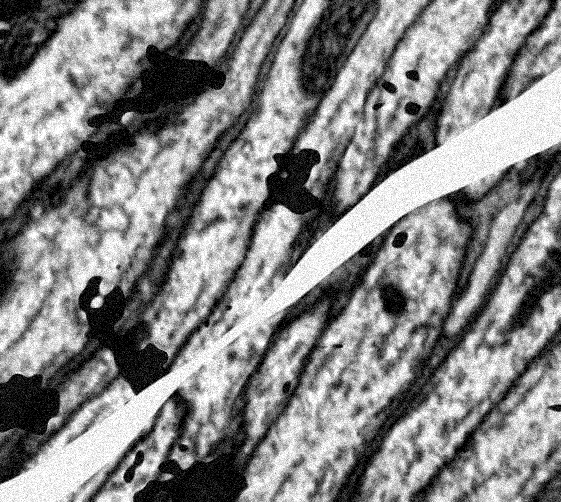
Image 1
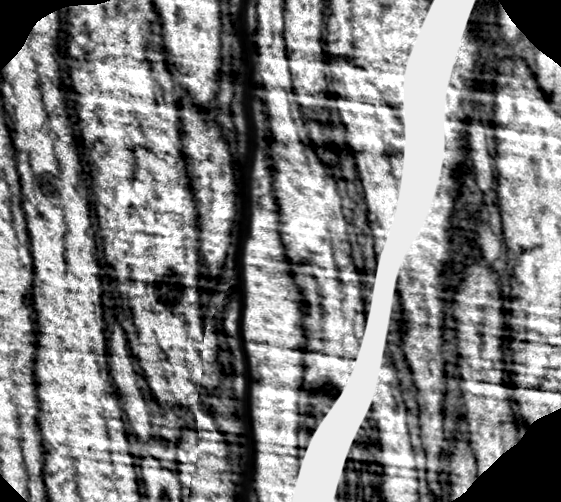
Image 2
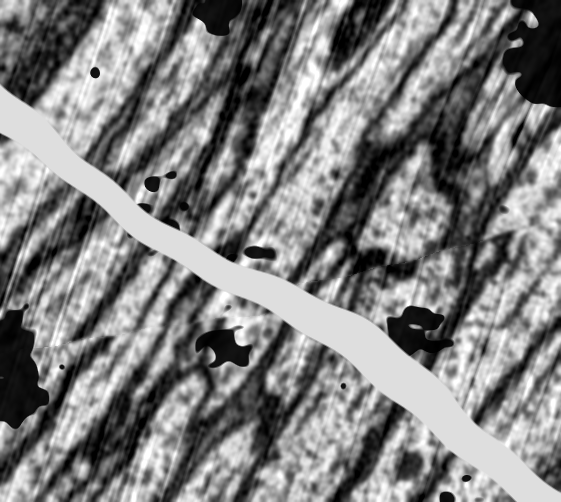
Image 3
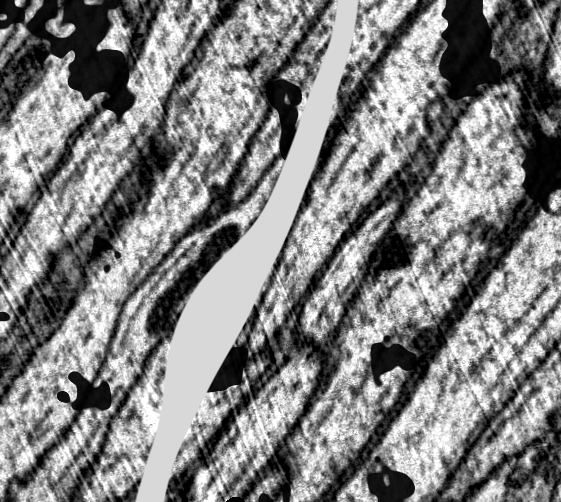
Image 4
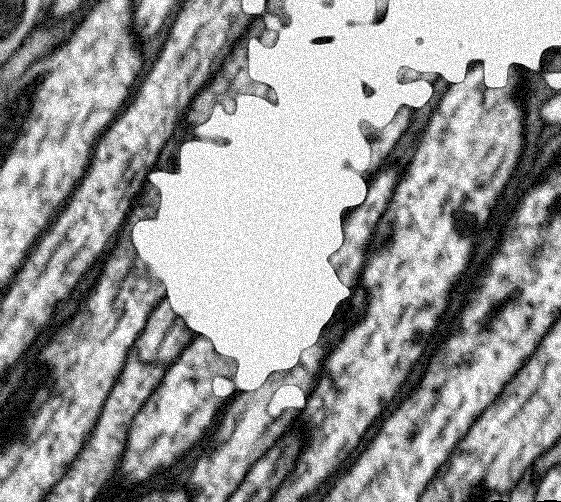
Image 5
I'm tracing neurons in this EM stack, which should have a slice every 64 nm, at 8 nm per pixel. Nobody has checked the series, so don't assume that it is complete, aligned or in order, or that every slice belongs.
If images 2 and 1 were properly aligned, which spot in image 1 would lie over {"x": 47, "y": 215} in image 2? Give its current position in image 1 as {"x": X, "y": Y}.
{"x": 438, "y": 434}

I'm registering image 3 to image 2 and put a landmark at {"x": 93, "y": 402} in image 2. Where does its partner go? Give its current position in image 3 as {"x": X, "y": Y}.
{"x": 537, "y": 251}

